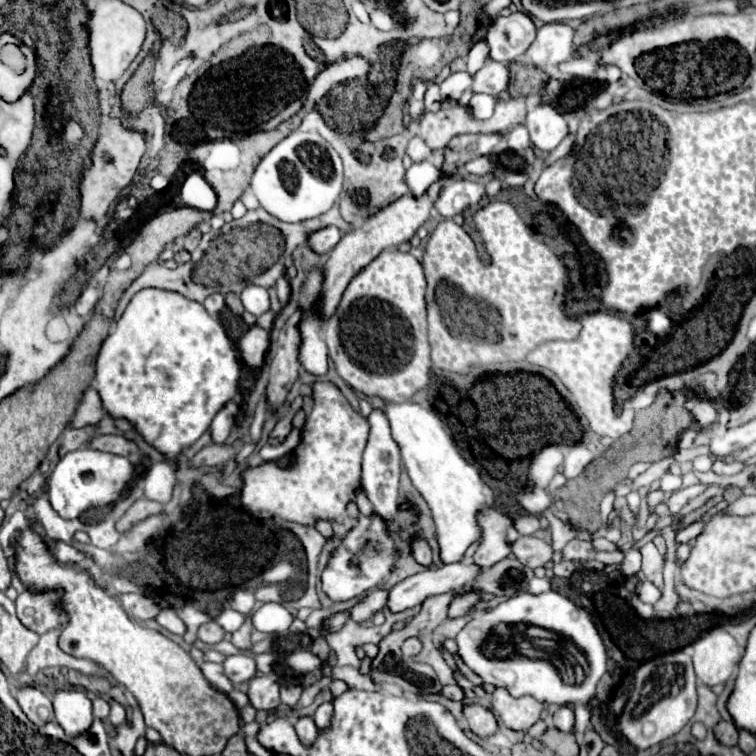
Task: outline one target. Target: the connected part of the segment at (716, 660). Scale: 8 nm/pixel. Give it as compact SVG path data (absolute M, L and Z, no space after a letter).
M722 627L708 631L694 643L694 671L696 677L712 685L726 683L742 659L745 648Z

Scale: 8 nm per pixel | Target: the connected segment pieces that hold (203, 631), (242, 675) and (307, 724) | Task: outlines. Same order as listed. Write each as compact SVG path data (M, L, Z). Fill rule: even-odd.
M208 621L204 625L200 625L198 629L198 639L202 643L208 643L208 645L214 645L214 643L220 643L224 639L224 629L216 623L216 621Z
M230 655L224 661L224 673L228 675L228 679L232 683L244 683L250 681L252 677L256 677L258 669L256 669L256 661L248 655Z
M310 715L298 717L294 727L296 727L296 733L298 733L298 737L300 737L300 741L304 745L312 745L314 743L314 739L318 735L318 727L316 727L316 723L314 723L314 719Z

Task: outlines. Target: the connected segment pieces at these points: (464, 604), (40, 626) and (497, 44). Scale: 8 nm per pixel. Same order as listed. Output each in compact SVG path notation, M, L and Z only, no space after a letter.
M466 589L464 593L454 595L448 607L448 619L466 617L474 609L474 605L478 605L480 601L482 601L482 591L476 591L476 589Z
M22 591L16 599L16 609L20 623L40 635L62 627L66 621L64 613L56 607L56 593L36 595L30 591Z
M514 11L508 17L496 17L492 21L490 29L488 29L488 35L486 35L486 41L490 45L490 57L494 61L500 61L500 63L508 63L508 61L520 59L526 53L526 49L532 45L534 37L536 37L536 25L532 23L532 19L526 13Z

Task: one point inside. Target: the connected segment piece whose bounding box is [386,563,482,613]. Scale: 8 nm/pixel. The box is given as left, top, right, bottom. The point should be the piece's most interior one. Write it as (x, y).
(411, 592)

